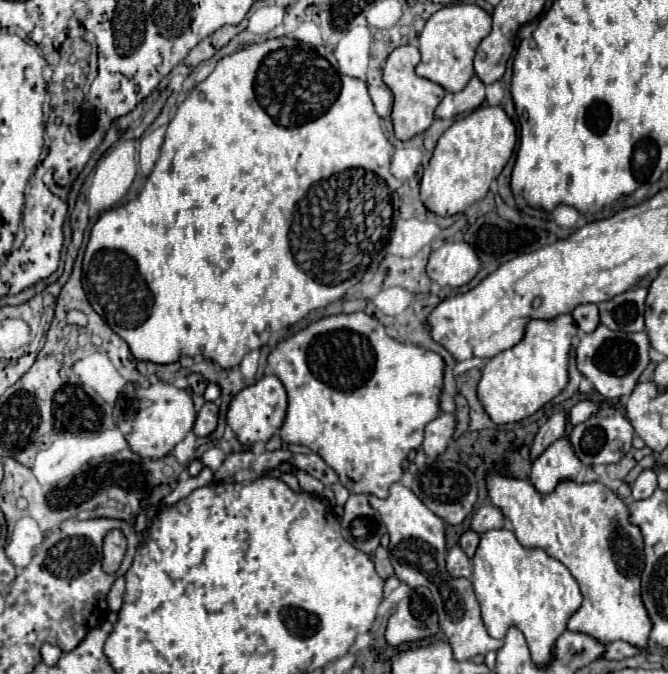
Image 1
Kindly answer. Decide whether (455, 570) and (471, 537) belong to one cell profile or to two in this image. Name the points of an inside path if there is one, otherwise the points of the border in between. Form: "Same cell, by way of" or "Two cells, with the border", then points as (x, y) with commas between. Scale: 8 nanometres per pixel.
Two cells, with the border (457, 543), (460, 545), (460, 548), (462, 548), (462, 550), (464, 550), (464, 552), (468, 555), (468, 558), (471, 559)

